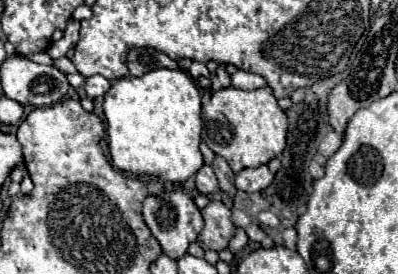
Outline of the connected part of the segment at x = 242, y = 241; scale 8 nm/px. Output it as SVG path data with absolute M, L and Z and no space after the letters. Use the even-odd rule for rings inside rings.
M238 228L236 230L236 234L234 234L234 238L230 240L230 244L228 244L228 250L232 252L232 254L236 254L240 248L244 248L248 244L248 236L246 236L246 232L242 230L242 228Z

